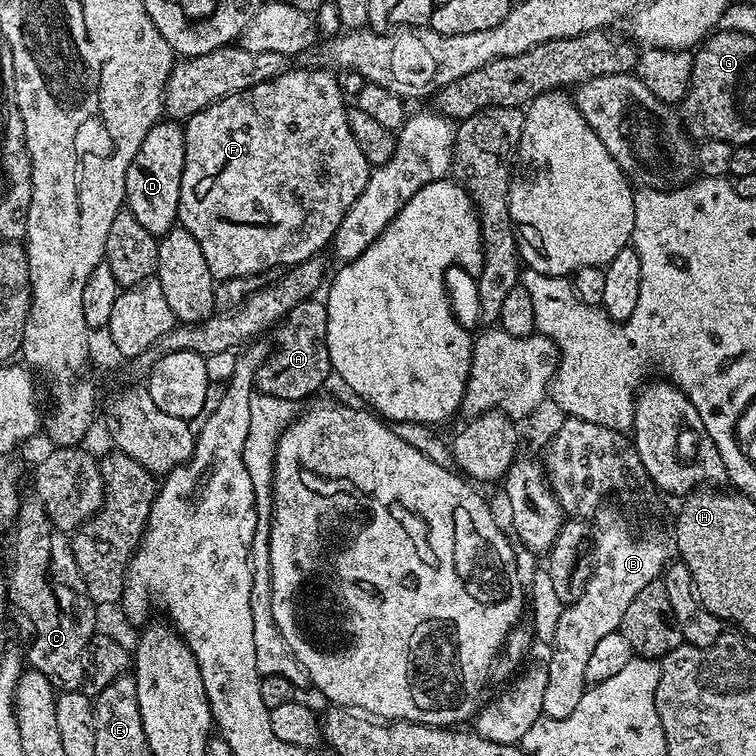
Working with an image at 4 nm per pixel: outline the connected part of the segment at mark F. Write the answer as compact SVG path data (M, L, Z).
M289 67L288 71L278 74L272 80L254 85L238 93L222 97L207 105L200 112L189 117L184 124L186 138L186 158L182 170L182 190L178 202L179 227L190 230L194 234L198 246L202 246L202 254L206 254L206 266L210 266L210 274L217 281L238 278L239 276L259 276L268 274L271 268L284 270L289 266L300 264L306 258L323 253L331 245L333 236L343 220L343 216L352 206L368 182L370 165L366 162L366 154L358 146L348 121L349 105L341 88L341 81L327 67L316 68Z

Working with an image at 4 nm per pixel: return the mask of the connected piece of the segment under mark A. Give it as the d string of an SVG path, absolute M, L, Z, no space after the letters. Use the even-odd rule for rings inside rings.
M319 299L298 302L288 312L275 329L276 345L271 345L263 366L256 370L255 387L274 398L293 402L307 401L315 397L320 387L333 375L328 343L326 342L326 322L328 310ZM313 395L313 396L312 396ZM307 396L312 396L308 397Z

